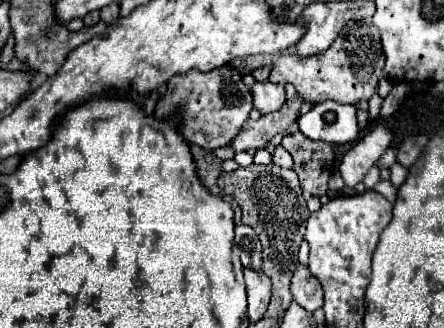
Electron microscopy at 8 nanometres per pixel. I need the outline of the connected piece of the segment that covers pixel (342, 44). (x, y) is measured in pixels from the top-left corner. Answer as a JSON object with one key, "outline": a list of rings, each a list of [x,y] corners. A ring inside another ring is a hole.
{"outline":[[[360,21],[360,23],[348,23],[338,39],[328,47],[324,53],[312,55],[308,59],[298,59],[292,53],[282,53],[282,57],[274,63],[270,81],[272,83],[292,83],[298,91],[298,95],[310,103],[322,103],[326,99],[334,99],[340,103],[352,103],[356,105],[360,99],[370,99],[376,89],[378,81],[382,77],[384,69],[384,55],[380,55],[380,61],[374,61],[374,41],[380,45],[380,35],[378,29],[370,21]]]}

